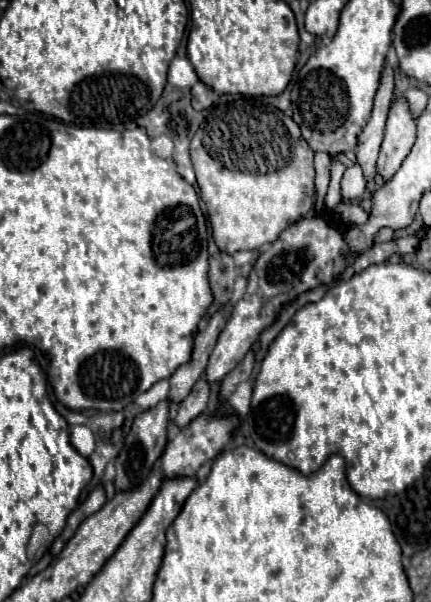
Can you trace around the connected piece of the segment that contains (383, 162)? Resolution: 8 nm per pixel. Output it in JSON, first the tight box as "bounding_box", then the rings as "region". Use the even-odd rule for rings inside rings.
{"bounding_box":[377,99,415,183],"region":[[[397,99],[389,109],[385,139],[381,143],[381,153],[377,159],[377,173],[385,183],[399,171],[413,143],[415,143],[415,121],[411,119],[407,101]]]}

